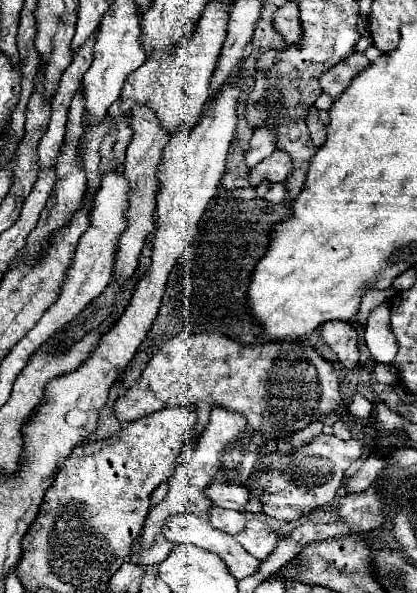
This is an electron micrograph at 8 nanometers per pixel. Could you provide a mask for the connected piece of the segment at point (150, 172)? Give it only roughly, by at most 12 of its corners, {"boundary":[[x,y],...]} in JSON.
{"boundary":[[134,107],[124,173],[128,229],[114,277],[126,281],[156,229],[158,167],[170,135],[150,107]]}

